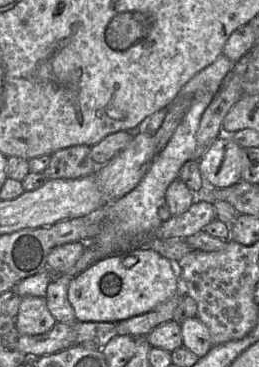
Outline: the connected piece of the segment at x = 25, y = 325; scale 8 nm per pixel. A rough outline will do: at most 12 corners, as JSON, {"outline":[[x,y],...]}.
{"outline":[[45,298],[20,300],[16,330],[41,335],[57,323]]}

